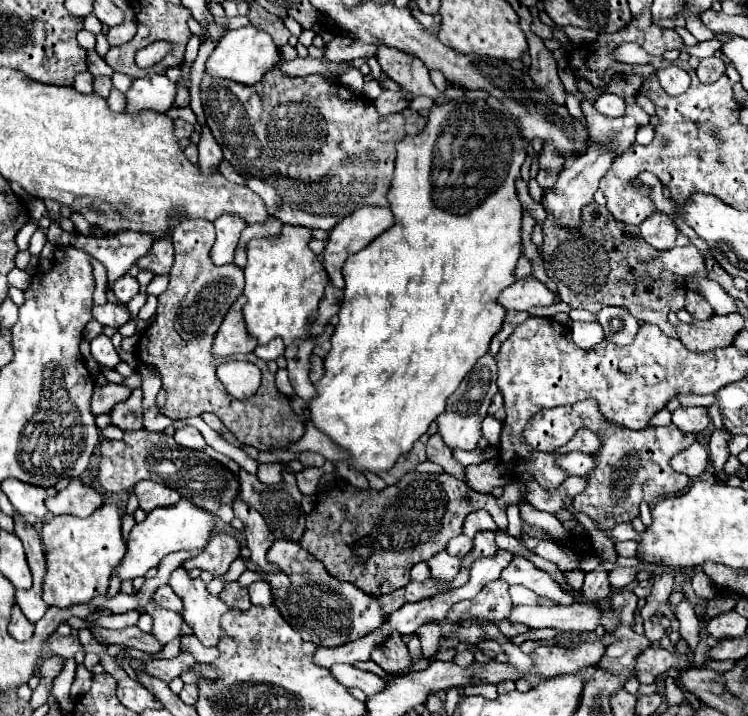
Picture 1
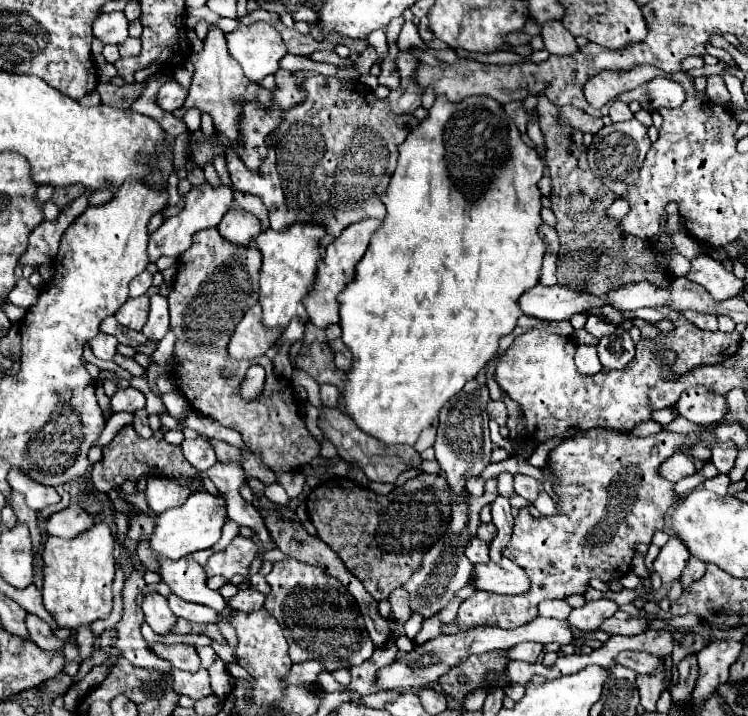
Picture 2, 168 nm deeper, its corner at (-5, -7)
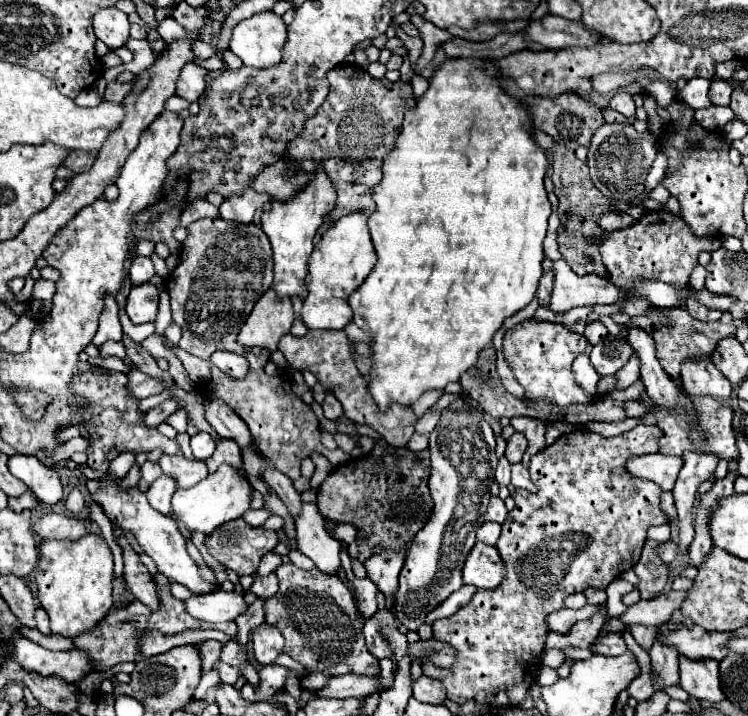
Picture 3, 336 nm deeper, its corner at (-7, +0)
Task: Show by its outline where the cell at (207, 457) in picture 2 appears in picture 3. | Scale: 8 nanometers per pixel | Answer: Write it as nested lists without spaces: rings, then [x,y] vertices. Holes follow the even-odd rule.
[[[197,432],[191,436],[191,448],[197,460],[207,460],[215,452],[215,440],[207,432]]]

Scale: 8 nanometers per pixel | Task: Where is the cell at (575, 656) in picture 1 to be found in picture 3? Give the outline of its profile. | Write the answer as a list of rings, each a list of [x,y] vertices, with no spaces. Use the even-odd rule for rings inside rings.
[[[681,626],[679,630],[665,630],[663,634],[659,634],[659,638],[671,644],[685,658],[723,660],[723,656],[727,654],[723,646],[731,638],[731,632],[707,632],[701,626]]]

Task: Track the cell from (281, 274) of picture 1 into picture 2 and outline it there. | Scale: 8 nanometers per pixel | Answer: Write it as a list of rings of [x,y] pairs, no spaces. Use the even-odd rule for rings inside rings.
[[[289,225],[281,233],[267,229],[257,235],[255,243],[263,253],[263,267],[261,267],[261,289],[259,289],[259,303],[263,307],[263,325],[265,327],[281,327],[285,329],[293,317],[307,321],[307,311],[303,305],[303,297],[309,293],[315,273],[319,255],[319,239],[325,235],[321,225]]]

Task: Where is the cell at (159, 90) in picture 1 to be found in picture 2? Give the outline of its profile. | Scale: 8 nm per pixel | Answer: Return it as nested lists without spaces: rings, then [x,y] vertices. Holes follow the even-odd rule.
[[[171,79],[161,85],[161,91],[157,95],[157,103],[165,111],[175,111],[175,109],[183,107],[185,97],[187,97],[187,89],[183,89],[175,79]]]

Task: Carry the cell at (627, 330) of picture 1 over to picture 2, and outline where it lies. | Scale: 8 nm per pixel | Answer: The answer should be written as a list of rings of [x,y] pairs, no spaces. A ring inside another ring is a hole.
[[[617,327],[609,337],[603,337],[597,345],[597,355],[603,369],[621,369],[635,357],[635,345],[629,337],[629,331]]]

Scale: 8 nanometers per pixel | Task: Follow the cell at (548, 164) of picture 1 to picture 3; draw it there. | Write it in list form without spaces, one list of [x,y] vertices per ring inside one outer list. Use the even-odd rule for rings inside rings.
[[[555,142],[555,148],[553,148],[553,176],[551,176],[553,184],[555,184],[555,194],[559,198],[559,208],[557,208],[557,214],[559,214],[559,220],[561,220],[561,226],[559,226],[559,252],[561,256],[567,260],[567,264],[571,266],[571,270],[575,274],[597,274],[597,276],[605,276],[609,278],[609,270],[605,270],[605,264],[601,262],[601,254],[599,254],[599,246],[595,246],[595,242],[591,242],[593,238],[595,240],[603,240],[603,236],[607,236],[607,230],[603,230],[599,226],[599,218],[609,214],[609,212],[615,212],[615,214],[623,214],[621,210],[615,210],[613,204],[615,200],[613,198],[605,198],[591,182],[589,178],[589,170],[587,170],[587,164],[581,162],[573,150],[569,150],[567,146]]]

